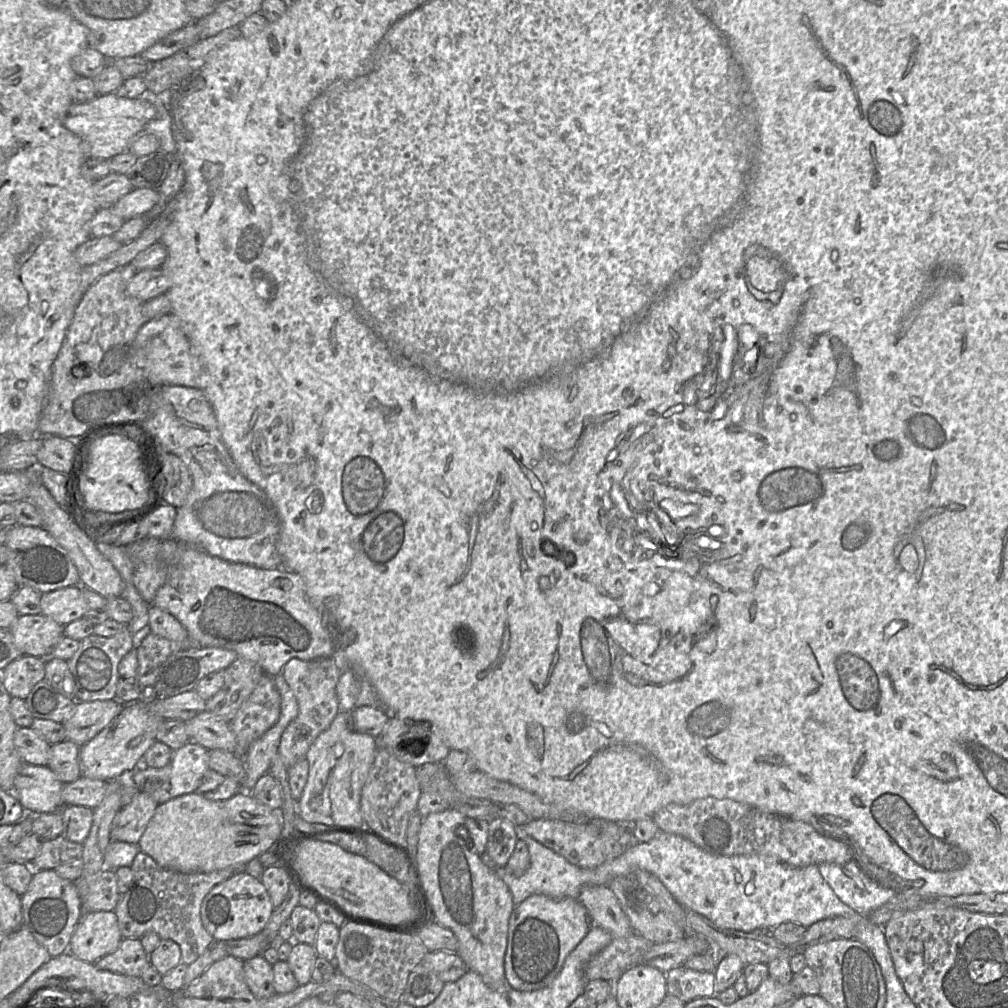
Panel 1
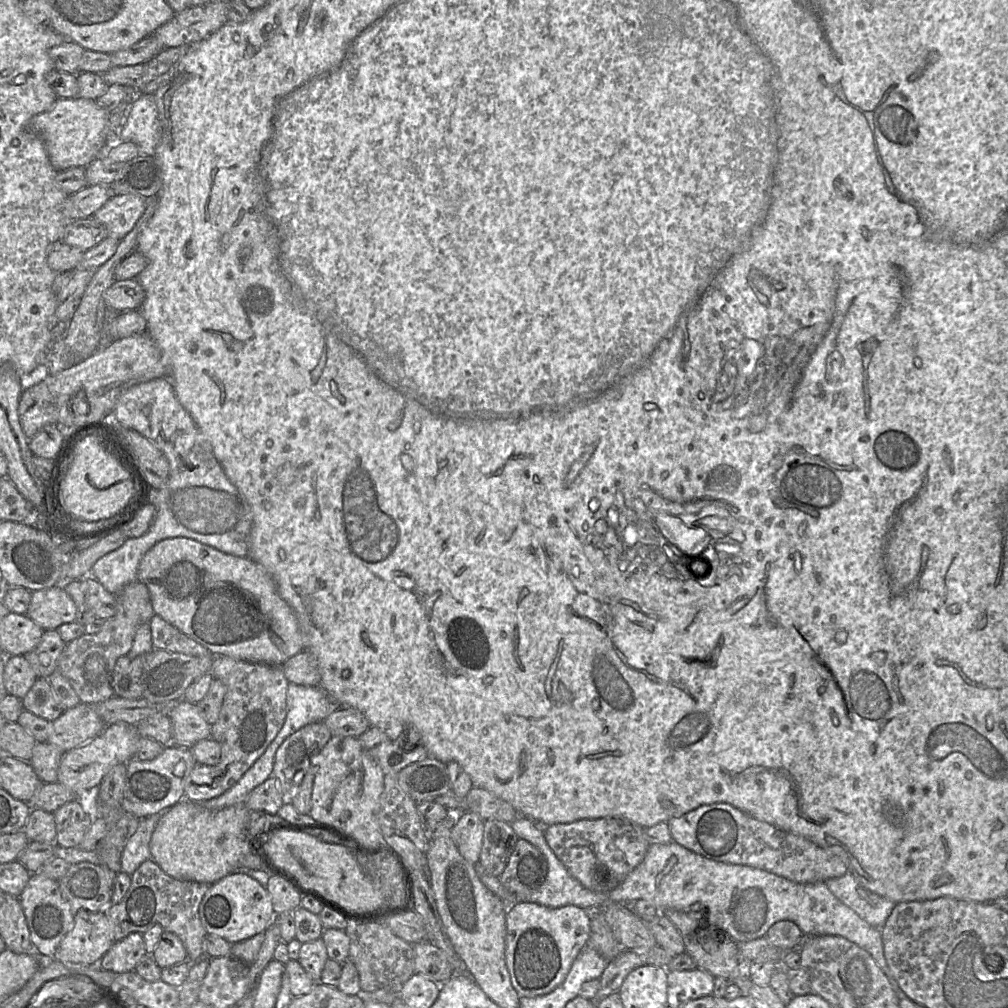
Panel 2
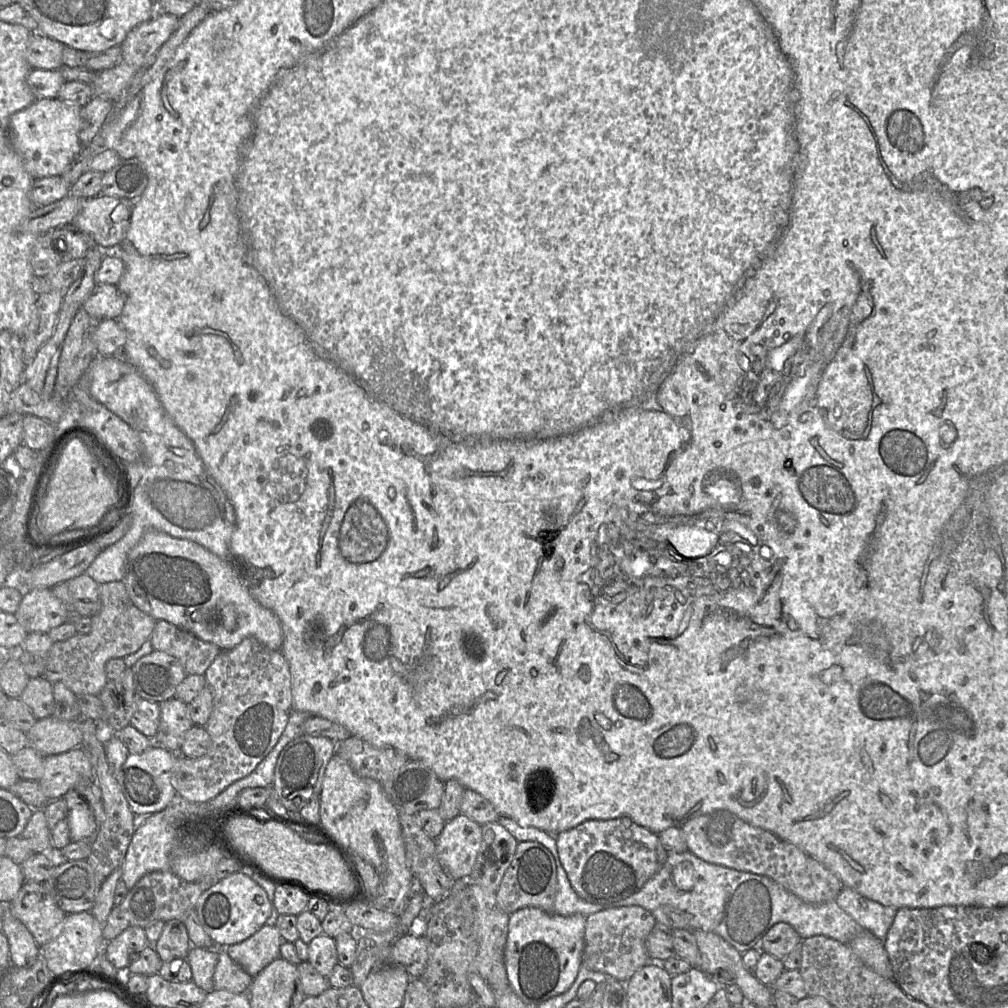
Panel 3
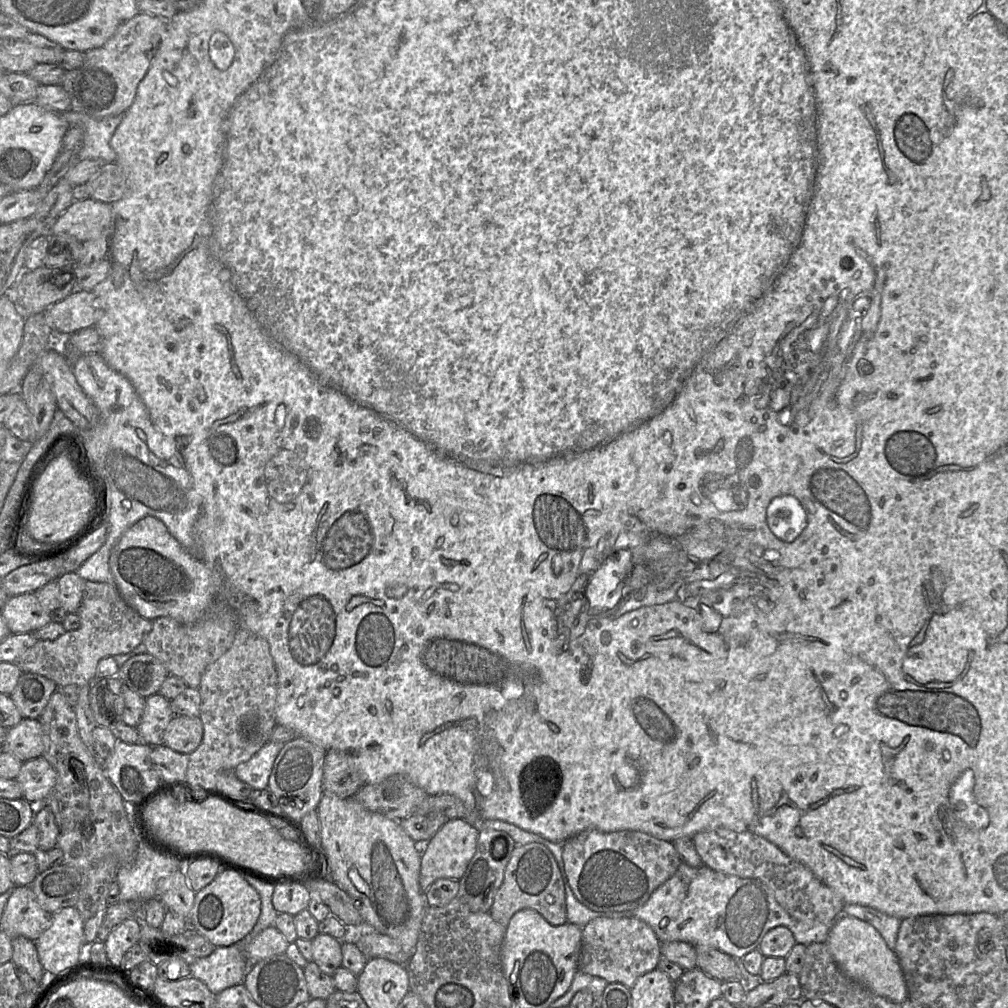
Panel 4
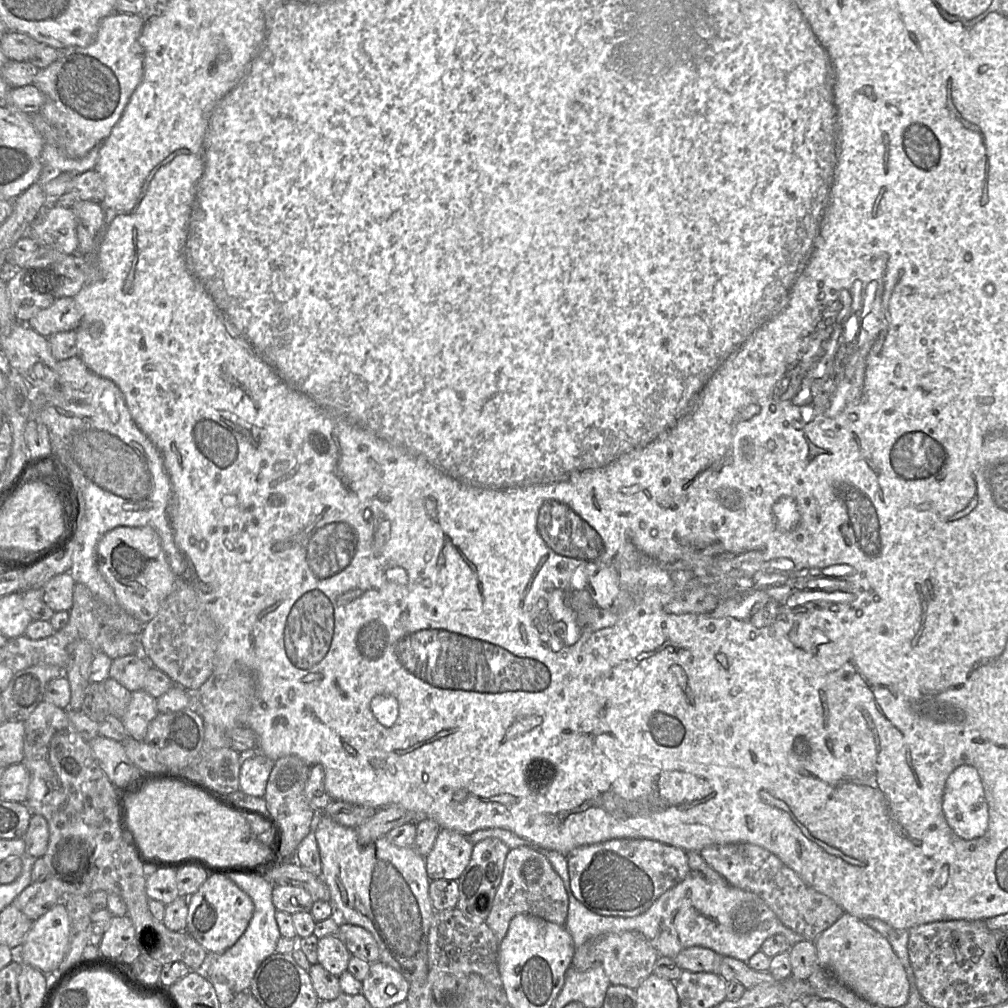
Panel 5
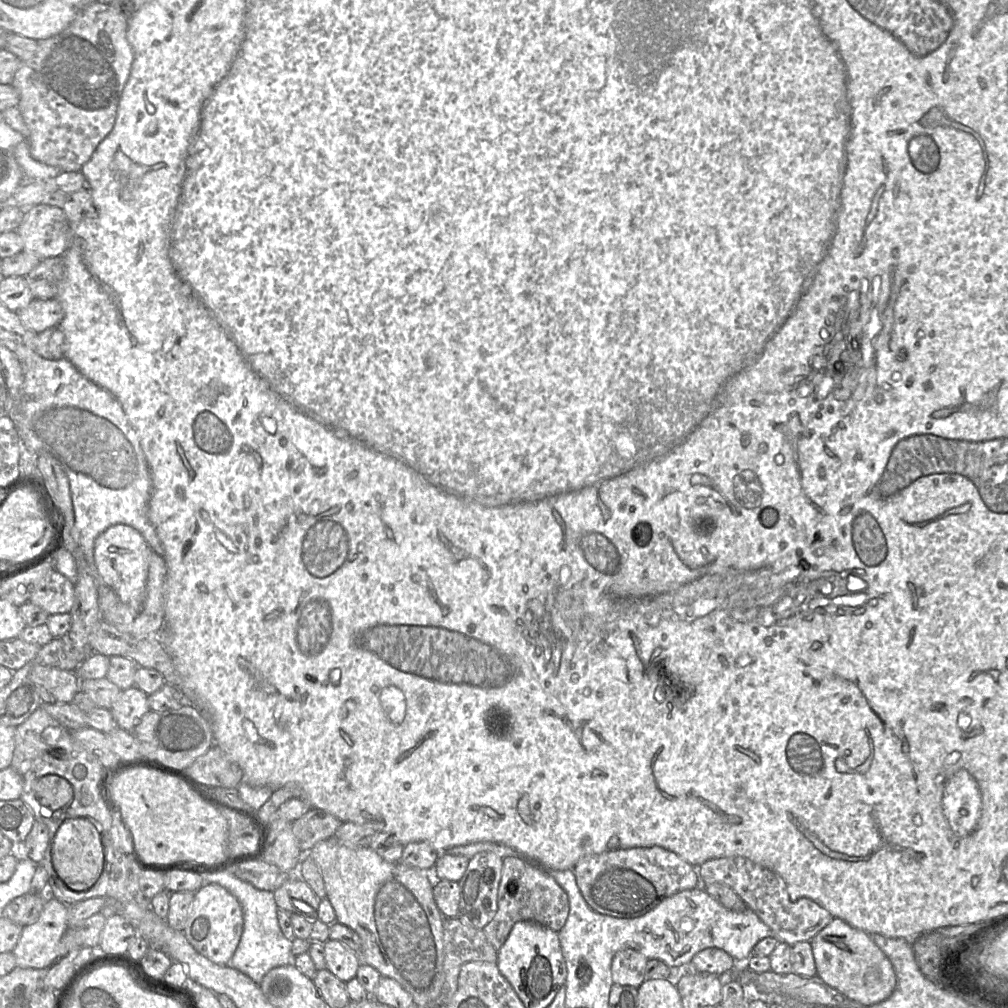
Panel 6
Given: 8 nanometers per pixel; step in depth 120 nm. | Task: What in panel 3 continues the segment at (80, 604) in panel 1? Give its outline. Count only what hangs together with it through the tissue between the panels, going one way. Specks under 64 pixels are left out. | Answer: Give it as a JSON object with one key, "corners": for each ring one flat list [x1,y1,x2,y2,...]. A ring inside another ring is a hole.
{"corners":[[49,588,26,589,14,616,28,633,48,633,66,623,67,607]]}

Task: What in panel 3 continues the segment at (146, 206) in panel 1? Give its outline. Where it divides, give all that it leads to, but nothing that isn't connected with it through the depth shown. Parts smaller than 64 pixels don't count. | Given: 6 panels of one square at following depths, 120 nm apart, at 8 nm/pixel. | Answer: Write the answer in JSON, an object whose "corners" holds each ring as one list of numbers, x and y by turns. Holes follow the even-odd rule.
{"corners":[[97,197,82,199,82,208,72,226,89,235,96,247,115,251,126,238,130,227,134,201,126,198]]}

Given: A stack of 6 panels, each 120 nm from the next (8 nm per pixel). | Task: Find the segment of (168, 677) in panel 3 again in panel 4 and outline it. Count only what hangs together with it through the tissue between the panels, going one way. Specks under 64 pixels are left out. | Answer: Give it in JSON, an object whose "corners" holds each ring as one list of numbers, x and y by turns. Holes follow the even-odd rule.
{"corners":[[143,653,126,661,116,676,120,677,129,689,147,698,159,692,168,675,168,670,157,658]]}

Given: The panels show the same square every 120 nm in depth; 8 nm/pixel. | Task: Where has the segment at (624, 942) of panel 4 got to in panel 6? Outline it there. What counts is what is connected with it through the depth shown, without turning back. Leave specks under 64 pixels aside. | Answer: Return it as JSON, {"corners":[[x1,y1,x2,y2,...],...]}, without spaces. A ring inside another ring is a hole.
{"corners":[[632,948,617,951,611,964,613,983,638,988,645,980,648,960,646,956]]}

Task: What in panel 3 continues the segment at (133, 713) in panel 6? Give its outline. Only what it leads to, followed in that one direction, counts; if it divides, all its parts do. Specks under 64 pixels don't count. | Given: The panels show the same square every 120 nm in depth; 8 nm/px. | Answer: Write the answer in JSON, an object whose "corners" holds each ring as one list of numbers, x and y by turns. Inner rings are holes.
{"corners":[[171,698,159,704,160,723,156,736,152,739,156,745,179,753,186,732,194,725,187,704,177,698]]}

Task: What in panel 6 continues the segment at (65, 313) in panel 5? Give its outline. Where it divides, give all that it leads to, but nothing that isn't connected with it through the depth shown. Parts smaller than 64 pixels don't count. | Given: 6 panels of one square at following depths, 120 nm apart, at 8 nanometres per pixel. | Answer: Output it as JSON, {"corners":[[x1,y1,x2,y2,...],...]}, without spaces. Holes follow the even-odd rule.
{"corners":[[55,298,34,299,28,306,15,313,23,325,34,333,58,327,64,318,64,309]]}

